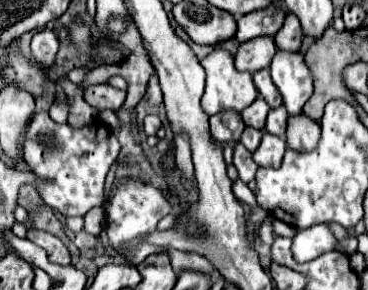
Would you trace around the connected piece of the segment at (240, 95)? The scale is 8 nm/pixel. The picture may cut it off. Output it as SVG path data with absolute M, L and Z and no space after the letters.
M215 47L209 55L199 59L207 73L205 93L201 105L207 115L225 109L243 111L257 99L257 89L249 73L241 73L233 65L233 55L227 49Z

